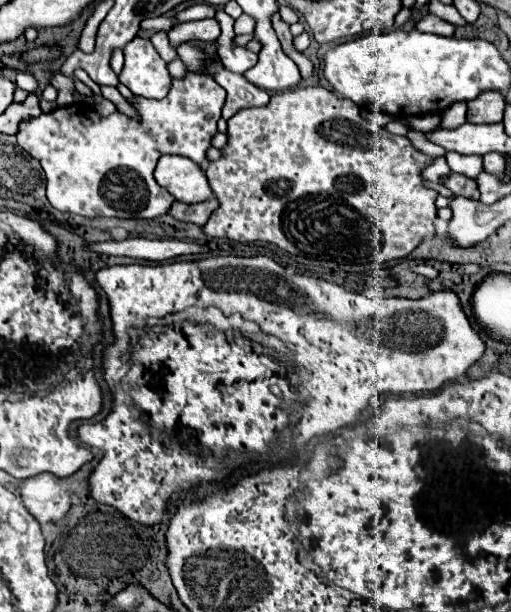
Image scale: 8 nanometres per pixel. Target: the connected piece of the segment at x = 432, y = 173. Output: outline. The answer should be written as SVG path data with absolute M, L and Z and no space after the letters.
M437 158L435 164L431 164L431 168L425 168L425 170L423 170L423 176L425 176L427 180L435 180L437 184L445 184L447 178L451 176L451 168L447 166L445 158Z

